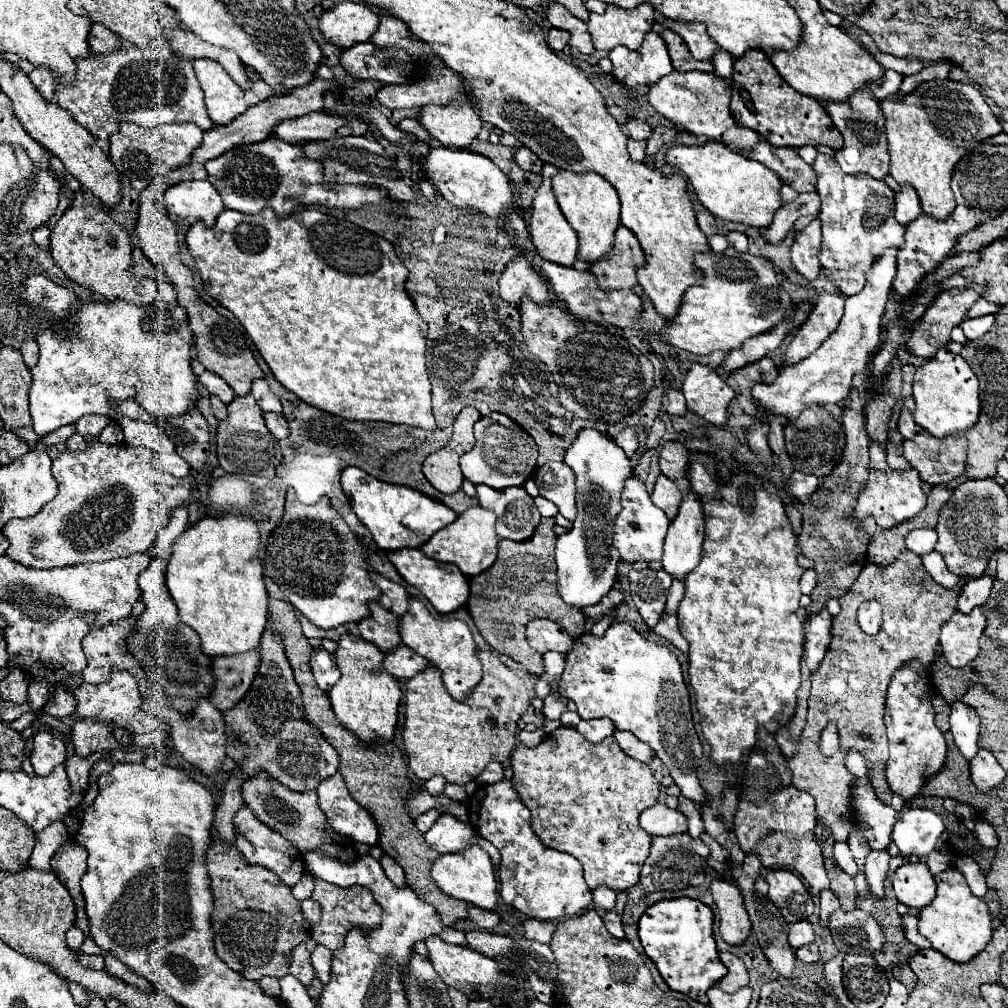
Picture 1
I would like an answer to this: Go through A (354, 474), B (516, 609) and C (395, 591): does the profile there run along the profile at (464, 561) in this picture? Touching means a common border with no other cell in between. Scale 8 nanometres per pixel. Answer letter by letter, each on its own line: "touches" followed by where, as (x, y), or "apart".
A: touches (440, 528)
B: touches (490, 565)
C: apart

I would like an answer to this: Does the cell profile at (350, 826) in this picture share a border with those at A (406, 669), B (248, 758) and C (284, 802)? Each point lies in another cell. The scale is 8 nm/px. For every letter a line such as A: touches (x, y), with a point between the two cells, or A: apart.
A: apart
B: touches (326, 779)
C: touches (327, 820)

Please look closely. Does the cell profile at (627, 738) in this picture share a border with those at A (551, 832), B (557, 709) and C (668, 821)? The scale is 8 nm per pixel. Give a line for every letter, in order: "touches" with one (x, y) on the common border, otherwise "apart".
A: touches (628, 754)
B: apart
C: apart

